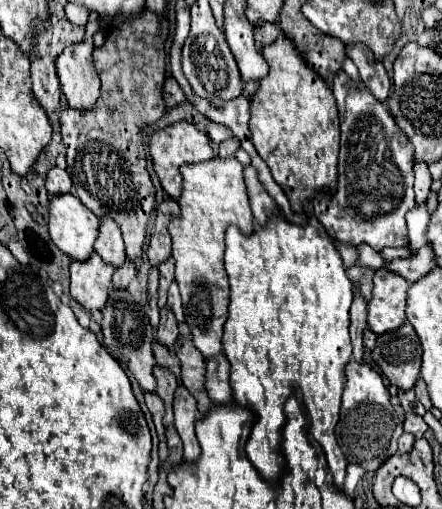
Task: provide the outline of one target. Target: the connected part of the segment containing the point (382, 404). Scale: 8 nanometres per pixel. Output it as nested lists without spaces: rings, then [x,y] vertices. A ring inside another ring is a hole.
[[[351,361],[345,373],[347,385],[343,391],[341,419],[337,423],[337,441],[347,461],[361,465],[367,477],[373,477],[383,461],[397,453],[397,439],[403,433],[403,421],[397,417],[393,405],[389,403],[389,391],[375,369],[365,363]]]

